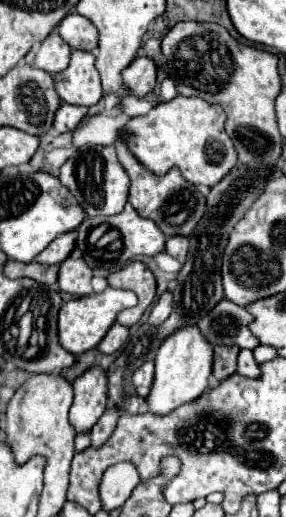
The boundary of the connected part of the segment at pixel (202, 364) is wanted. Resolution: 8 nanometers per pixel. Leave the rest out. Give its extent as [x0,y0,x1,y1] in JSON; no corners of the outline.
[144,326,212,416]

